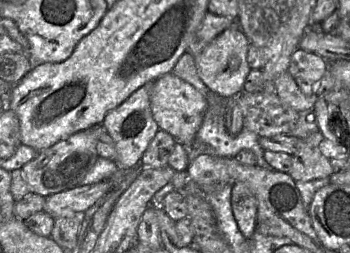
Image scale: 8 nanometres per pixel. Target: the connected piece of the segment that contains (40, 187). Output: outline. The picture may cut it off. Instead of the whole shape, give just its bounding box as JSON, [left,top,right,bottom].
[22,127,99,197]

